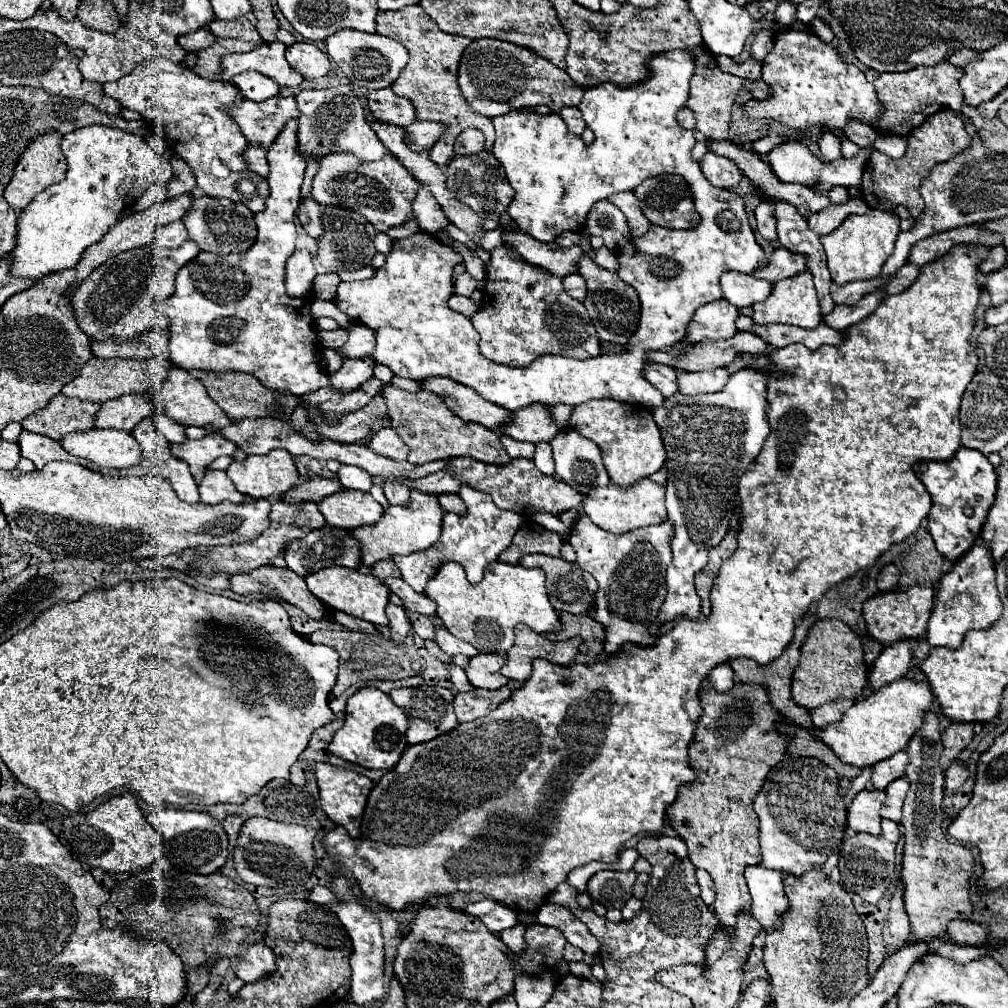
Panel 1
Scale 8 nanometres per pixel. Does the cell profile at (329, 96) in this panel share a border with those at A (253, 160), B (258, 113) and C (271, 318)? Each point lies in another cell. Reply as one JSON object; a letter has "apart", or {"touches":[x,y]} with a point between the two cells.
{"A":"apart","B":{"touches":[297,105]},"C":{"touches":[298,141]}}

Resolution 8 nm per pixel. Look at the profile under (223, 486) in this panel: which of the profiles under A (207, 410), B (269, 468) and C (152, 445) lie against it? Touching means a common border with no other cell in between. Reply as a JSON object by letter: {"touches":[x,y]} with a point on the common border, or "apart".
{"A":"apart","B":{"touches":[234,485]},"C":{"touches":[198,491]}}

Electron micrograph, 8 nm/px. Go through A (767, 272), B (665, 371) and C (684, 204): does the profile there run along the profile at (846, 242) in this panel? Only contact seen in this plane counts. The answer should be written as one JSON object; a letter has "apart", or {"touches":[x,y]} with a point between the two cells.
{"A":"apart","B":"apart","C":"apart"}

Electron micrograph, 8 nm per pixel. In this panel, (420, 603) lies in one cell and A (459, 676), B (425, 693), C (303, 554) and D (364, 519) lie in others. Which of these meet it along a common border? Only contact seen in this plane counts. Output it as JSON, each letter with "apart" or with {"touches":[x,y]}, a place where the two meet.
{"A":"apart","B":"apart","C":"apart","D":"apart"}

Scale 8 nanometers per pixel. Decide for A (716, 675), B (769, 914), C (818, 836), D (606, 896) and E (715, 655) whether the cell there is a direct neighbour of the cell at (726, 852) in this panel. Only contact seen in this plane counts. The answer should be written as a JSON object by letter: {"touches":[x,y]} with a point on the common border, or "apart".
{"A":{"touches":[718,689]},"B":{"touches":[746,883]},"C":{"touches":[757,814]},"D":"apart","E":{"touches":[687,752]}}

